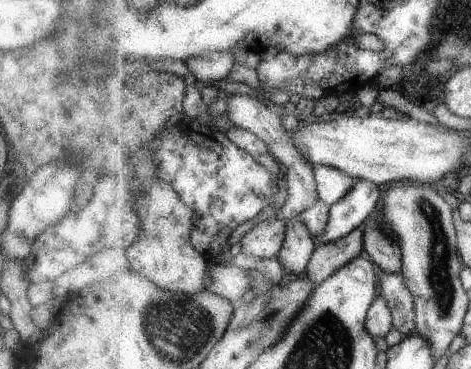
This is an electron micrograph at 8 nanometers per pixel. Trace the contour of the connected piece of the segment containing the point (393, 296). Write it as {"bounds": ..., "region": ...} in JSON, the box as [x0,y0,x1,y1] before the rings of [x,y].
{"bounds":[377,268,417,337],"region":[[[377,268],[377,284],[380,294],[385,295],[392,309],[394,329],[405,337],[417,334],[415,321],[415,298],[406,284],[403,273]]]}

